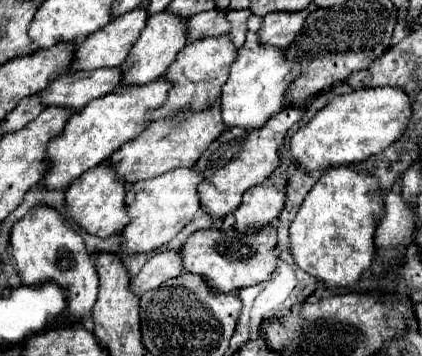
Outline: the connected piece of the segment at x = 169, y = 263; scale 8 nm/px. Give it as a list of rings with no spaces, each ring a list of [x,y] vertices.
[[[178,251],[156,253],[154,257],[150,257],[146,261],[146,265],[140,269],[140,273],[132,279],[130,291],[136,295],[142,295],[150,289],[156,289],[164,281],[182,275],[182,271],[184,271],[184,267],[182,267]]]

